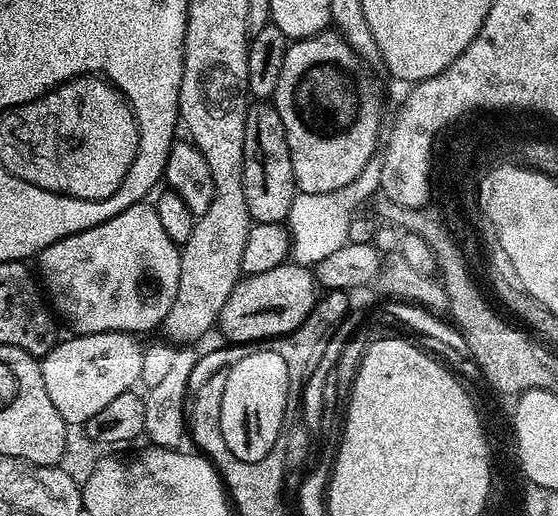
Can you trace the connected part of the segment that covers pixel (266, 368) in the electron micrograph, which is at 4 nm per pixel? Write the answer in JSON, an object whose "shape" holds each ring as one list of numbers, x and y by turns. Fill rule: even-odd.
{"shape":[[253,351,231,363,219,421,223,441,227,441,227,449,231,449,234,459,254,463,269,457,275,441,283,435,290,385,289,363,277,351]]}

